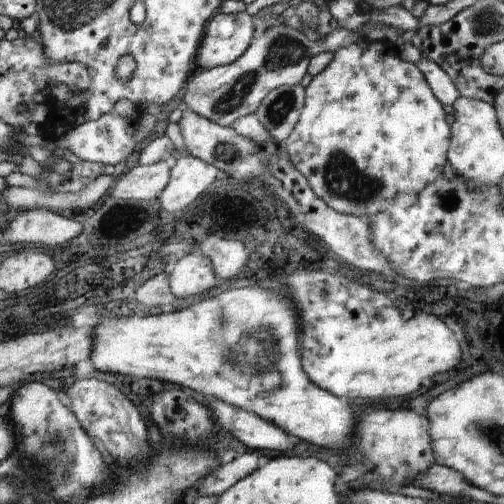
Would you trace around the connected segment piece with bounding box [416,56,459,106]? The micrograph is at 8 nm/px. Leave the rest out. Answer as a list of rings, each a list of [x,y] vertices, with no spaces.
[[[424,56],[416,64],[426,77],[435,96],[444,104],[453,106],[459,98],[459,89],[456,88],[455,81],[448,76],[448,73],[435,61]]]

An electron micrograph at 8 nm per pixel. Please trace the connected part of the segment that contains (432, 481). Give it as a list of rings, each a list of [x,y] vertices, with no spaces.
[[[435,463],[421,477],[419,486],[433,491],[435,495],[442,493],[456,498],[456,496],[463,496],[462,492],[470,488],[472,484],[457,470],[448,468],[446,465]]]

